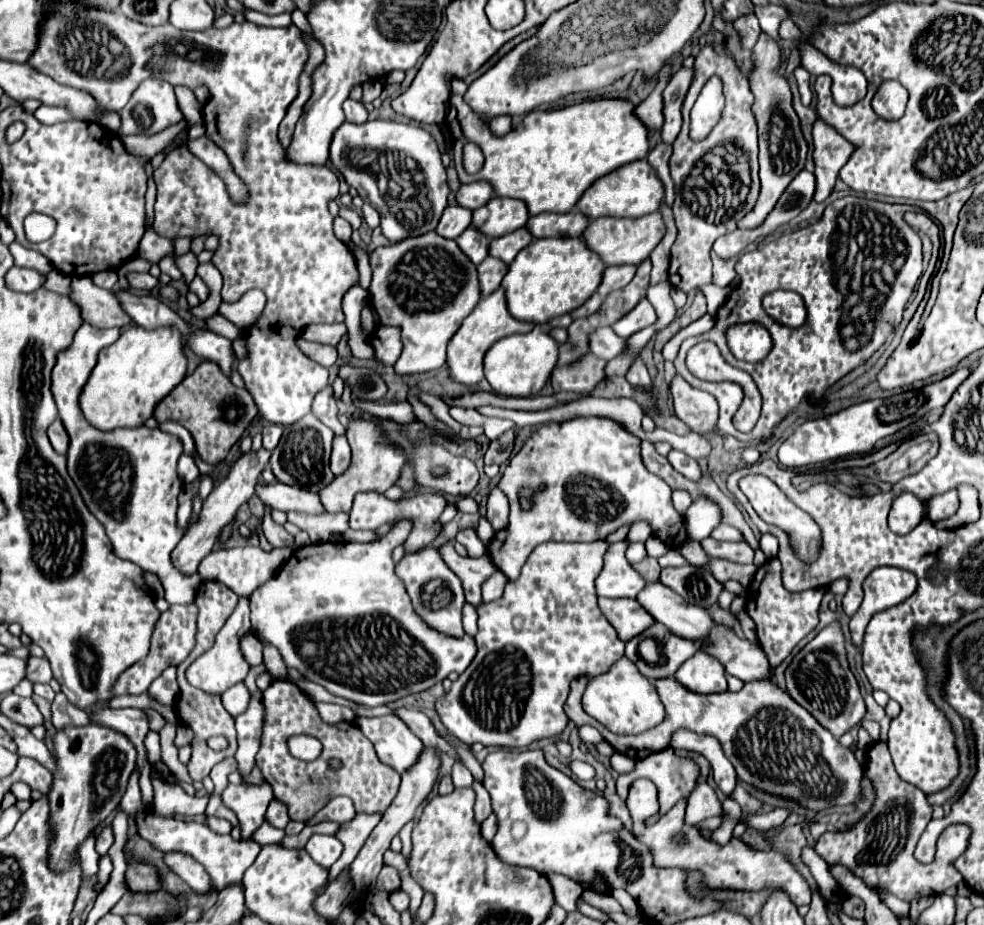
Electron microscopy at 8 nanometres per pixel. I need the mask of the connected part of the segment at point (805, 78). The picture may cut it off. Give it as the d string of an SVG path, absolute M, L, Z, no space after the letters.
M798 66L793 71L793 75L795 76L798 84L798 89L800 93L808 94L810 92L810 74L809 72L804 69L802 66Z

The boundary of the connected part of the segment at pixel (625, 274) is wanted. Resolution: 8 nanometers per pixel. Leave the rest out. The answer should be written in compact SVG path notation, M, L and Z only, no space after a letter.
M613 265L613 267L607 267L603 271L603 281L601 281L599 289L597 289L599 295L607 297L611 291L625 287L633 279L635 269L637 267L633 267L633 265Z

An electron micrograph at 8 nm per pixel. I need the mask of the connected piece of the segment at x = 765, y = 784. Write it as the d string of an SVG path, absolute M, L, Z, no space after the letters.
M579 677L573 681L571 685L571 693L567 697L565 703L565 713L569 717L569 721L573 721L577 727L591 723L593 727L597 727L597 731L603 735L603 739L615 747L615 751L631 757L631 759L645 759L647 755L661 751L665 747L669 747L671 741L671 733L679 727L689 729L693 733L699 735L713 735L721 747L725 757L733 763L737 777L755 787L761 789L769 795L775 797L783 797L789 801L799 803L803 809L807 811L823 811L827 807L837 807L837 805L855 805L861 799L861 781L863 781L863 767L857 763L857 759L853 757L853 751L849 751L847 747L843 747L829 731L823 729L823 725L819 721L815 721L815 717L811 717L811 713L807 709L803 709L801 705L797 705L797 701L793 701L793 697L789 697L787 691L779 689L779 685L773 679L761 679L761 681L749 681L743 685L743 689L739 693L713 693L713 695L697 695L697 693L689 693L681 683L677 683L673 677L671 679L659 679L657 685L657 693L665 705L665 719L663 723L659 723L657 727L639 733L639 735L613 735L609 729L605 729L597 719L589 717L581 705L581 695L585 691L589 677Z

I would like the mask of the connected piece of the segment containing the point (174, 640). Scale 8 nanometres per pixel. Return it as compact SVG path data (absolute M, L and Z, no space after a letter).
M191 601L189 605L171 605L165 613L161 613L157 627L153 629L149 655L119 675L119 679L115 681L115 687L113 687L115 695L145 693L149 689L151 681L155 677L159 677L163 669L167 669L171 665L179 665L181 661L185 661L195 643L197 643L197 605L195 605L195 601Z

